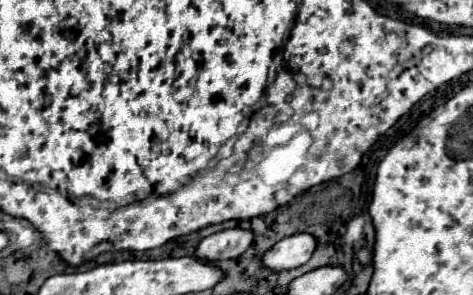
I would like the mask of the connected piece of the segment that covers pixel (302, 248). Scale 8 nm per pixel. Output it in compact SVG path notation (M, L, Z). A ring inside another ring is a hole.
M295 233L277 241L263 257L263 263L273 271L285 271L307 263L317 247L317 239L311 233Z

